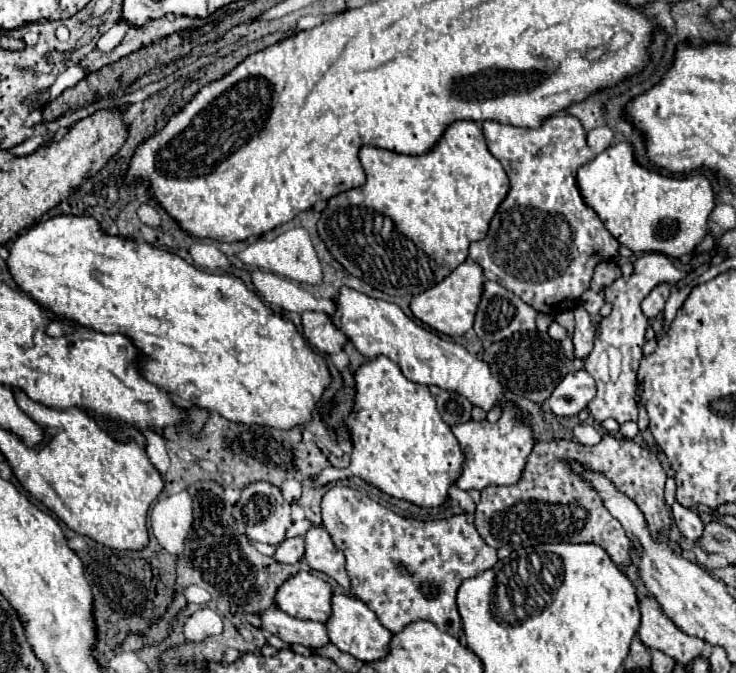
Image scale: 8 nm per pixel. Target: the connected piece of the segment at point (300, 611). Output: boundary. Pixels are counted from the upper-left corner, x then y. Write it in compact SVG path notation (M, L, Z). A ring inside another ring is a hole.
M297 573L279 587L275 599L277 607L291 617L327 623L331 617L333 587L311 573Z

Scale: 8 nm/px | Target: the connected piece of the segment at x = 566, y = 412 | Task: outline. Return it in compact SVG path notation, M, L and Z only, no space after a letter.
M581 369L569 373L553 389L551 397L547 399L547 405L557 417L573 417L581 409L585 409L593 397L595 397L595 381L585 369Z

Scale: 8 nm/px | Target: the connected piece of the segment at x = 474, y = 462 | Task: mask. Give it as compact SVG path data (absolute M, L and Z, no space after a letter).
M507 403L503 409L503 415L497 423L489 421L467 421L463 425L453 425L453 433L461 445L461 451L465 455L465 465L459 481L455 483L463 491L483 491L491 485L513 485L519 481L519 473L523 471L523 465L533 449L533 431L529 425L521 425L515 415L521 413L515 403Z

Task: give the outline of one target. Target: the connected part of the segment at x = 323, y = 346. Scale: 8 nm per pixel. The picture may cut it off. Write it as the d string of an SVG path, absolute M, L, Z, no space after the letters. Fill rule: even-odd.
M319 311L303 313L303 333L315 349L329 355L341 351L347 341L345 333L333 323L333 319Z

